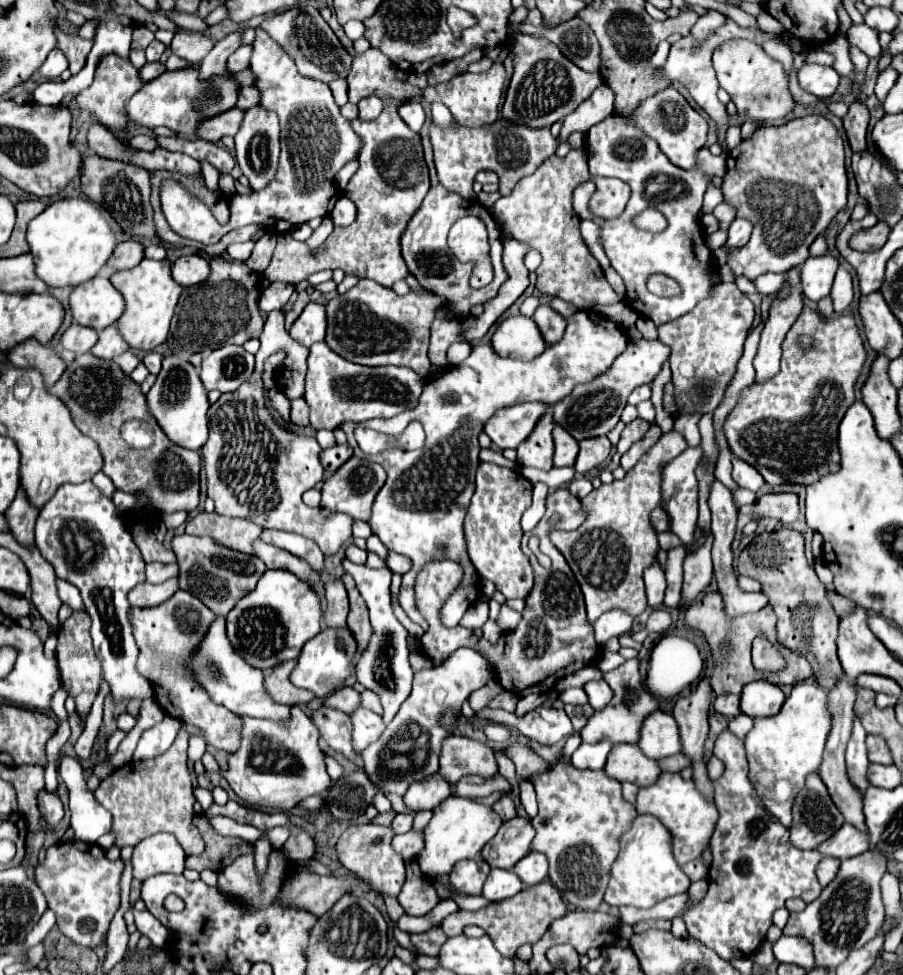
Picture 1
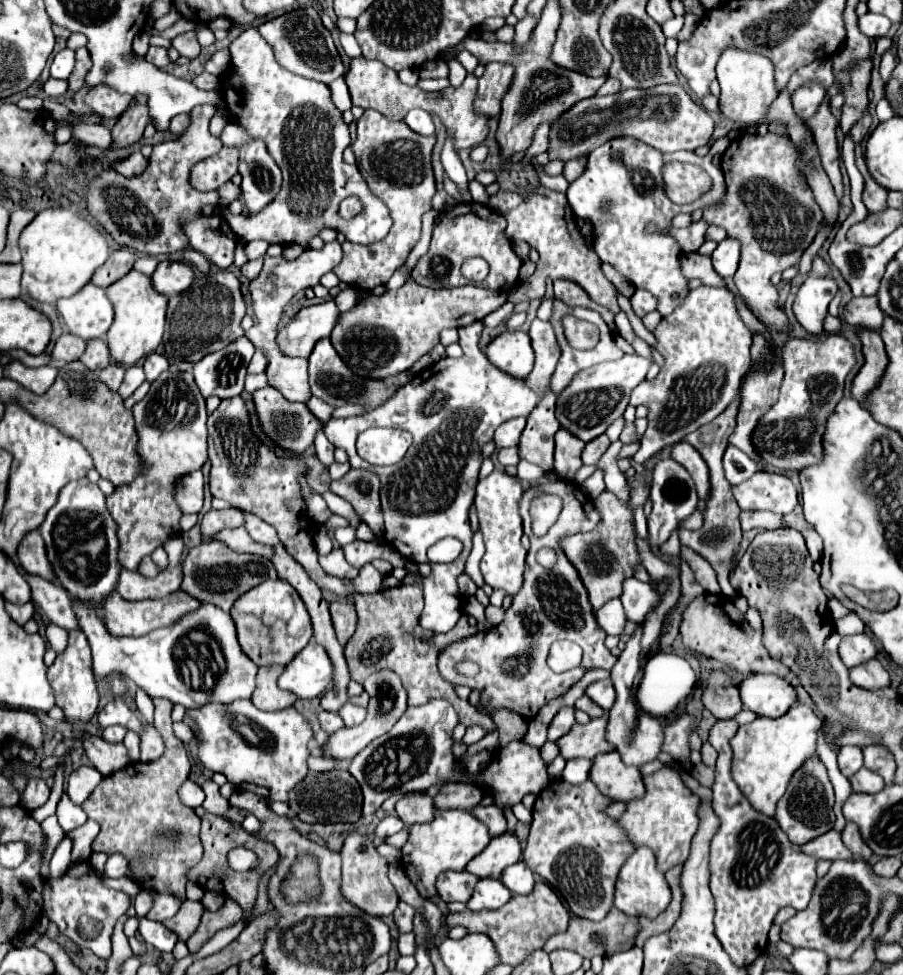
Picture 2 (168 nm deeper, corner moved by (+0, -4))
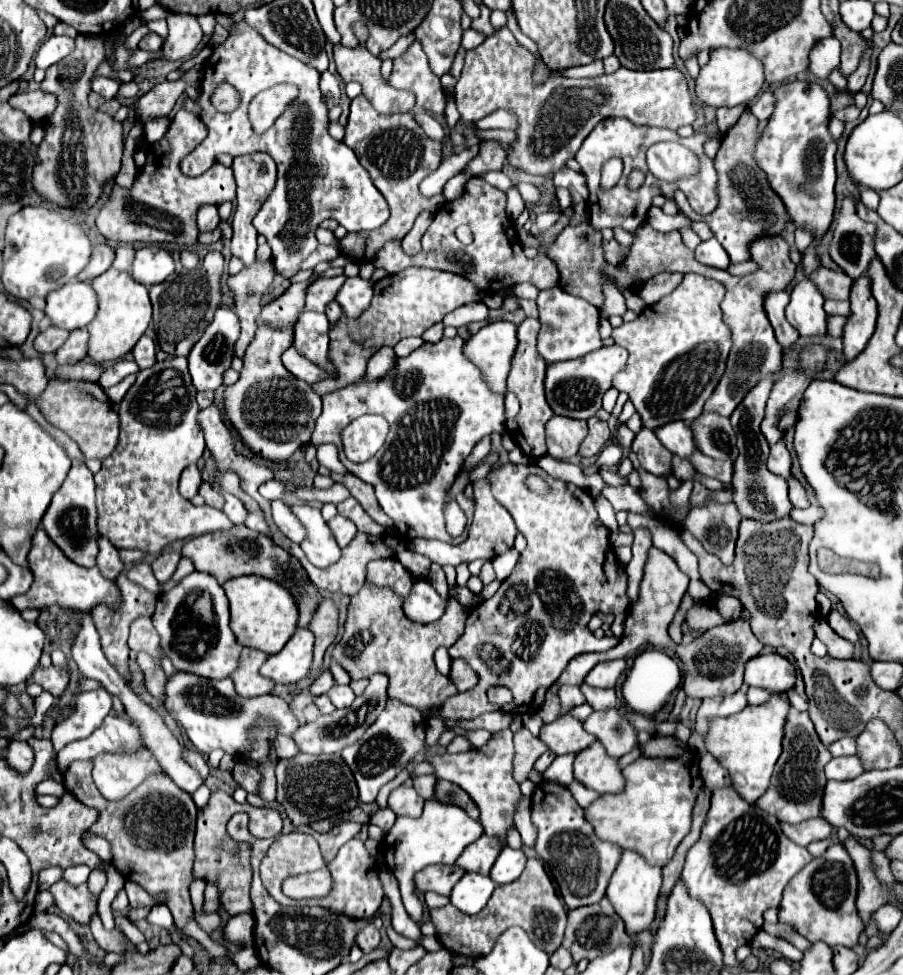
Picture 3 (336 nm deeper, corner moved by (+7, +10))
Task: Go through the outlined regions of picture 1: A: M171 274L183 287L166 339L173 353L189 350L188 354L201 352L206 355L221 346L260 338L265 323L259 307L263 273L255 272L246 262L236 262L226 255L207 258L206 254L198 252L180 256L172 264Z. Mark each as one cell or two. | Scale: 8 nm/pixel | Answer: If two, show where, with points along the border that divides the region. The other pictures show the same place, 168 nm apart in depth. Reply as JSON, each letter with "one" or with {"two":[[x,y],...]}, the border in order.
{"A":{"two":[[210,258],[209,275],[194,285],[183,287]]}}

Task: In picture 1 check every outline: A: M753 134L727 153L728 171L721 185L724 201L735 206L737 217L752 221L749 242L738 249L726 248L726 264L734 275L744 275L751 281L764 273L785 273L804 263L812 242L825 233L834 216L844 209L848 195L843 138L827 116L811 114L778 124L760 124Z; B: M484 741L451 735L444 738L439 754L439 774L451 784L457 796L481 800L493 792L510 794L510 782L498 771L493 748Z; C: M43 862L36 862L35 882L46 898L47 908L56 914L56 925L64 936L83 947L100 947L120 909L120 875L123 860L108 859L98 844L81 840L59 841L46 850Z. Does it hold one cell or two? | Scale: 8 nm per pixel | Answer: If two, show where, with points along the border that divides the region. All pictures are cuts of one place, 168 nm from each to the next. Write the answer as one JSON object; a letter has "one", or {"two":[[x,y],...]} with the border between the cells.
{"A":"one","B":{"two":[[498,772],[489,777],[477,774],[465,775],[452,786]]},"C":"one"}

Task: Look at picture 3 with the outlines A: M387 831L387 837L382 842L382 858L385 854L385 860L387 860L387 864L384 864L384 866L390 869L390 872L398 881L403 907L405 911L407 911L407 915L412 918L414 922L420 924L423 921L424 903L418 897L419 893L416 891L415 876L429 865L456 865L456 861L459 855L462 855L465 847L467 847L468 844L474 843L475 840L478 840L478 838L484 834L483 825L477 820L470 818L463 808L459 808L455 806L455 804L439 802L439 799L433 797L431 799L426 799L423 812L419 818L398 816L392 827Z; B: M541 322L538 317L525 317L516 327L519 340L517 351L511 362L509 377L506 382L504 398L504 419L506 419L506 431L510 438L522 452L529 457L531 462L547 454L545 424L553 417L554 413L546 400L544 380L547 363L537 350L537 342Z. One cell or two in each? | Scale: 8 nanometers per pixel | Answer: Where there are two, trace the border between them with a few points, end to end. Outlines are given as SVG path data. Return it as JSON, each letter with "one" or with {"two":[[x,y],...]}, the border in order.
{"A":"one","B":{"two":[[508,392],[510,391],[515,396],[519,408],[515,415],[506,421]]}}

